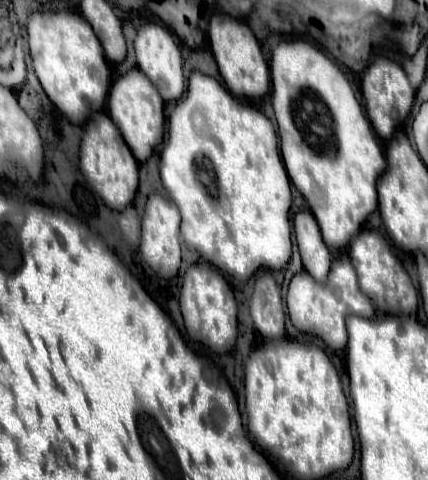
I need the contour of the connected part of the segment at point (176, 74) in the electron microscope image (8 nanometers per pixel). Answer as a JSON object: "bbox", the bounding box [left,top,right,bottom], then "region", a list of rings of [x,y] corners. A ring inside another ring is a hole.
{"bbox":[134,22,184,100],"region":[[[144,22],[138,26],[138,36],[134,40],[138,68],[152,80],[152,84],[160,90],[164,100],[178,100],[184,94],[184,72],[182,72],[182,54],[172,34],[154,22]]]}

